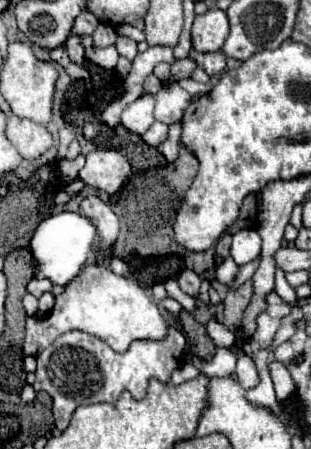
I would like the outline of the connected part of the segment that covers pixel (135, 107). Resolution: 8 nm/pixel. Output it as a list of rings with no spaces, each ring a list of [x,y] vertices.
[[[146,93],[122,111],[122,125],[138,135],[144,135],[146,129],[154,123],[154,95]]]

